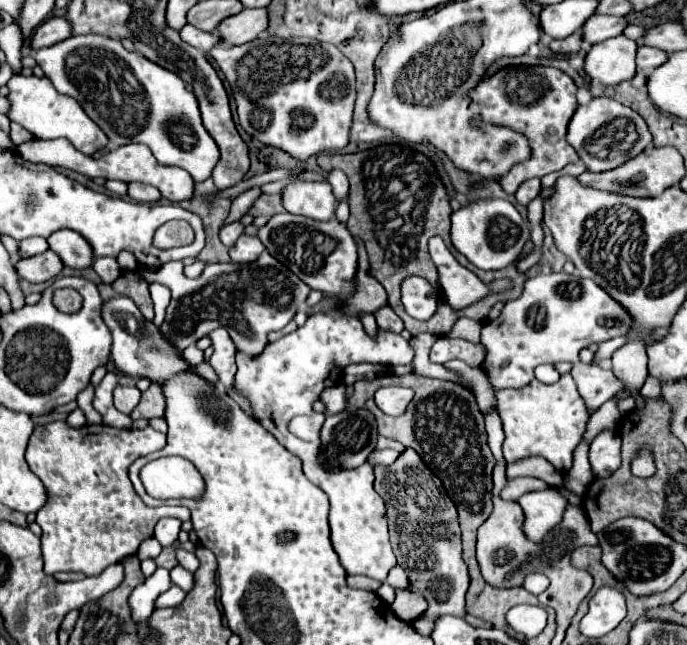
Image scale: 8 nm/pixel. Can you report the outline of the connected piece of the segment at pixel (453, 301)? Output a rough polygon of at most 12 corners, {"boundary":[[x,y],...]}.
{"boundary":[[441,237],[429,241],[439,285],[454,310],[491,291],[457,263]]}

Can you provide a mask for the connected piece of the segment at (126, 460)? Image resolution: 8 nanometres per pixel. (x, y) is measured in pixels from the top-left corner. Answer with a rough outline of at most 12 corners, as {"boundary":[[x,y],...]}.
{"boundary":[[35,427],[45,573],[99,575],[161,517],[127,477],[151,427]]}

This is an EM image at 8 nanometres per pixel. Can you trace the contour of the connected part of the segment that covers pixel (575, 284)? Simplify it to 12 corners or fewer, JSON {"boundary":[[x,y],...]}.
{"boundary":[[539,273],[483,325],[495,391],[569,361],[593,413],[625,389],[583,363],[633,317],[595,281]]}

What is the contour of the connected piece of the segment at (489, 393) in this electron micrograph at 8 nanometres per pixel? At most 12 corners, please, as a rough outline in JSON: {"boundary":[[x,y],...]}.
{"boundary":[[463,361],[445,367],[467,375],[482,413],[497,408],[493,388],[480,367]]}

